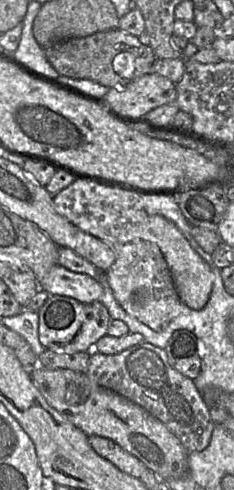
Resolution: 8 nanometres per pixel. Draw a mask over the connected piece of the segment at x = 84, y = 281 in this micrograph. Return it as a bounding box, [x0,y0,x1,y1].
[39,265,104,303]

